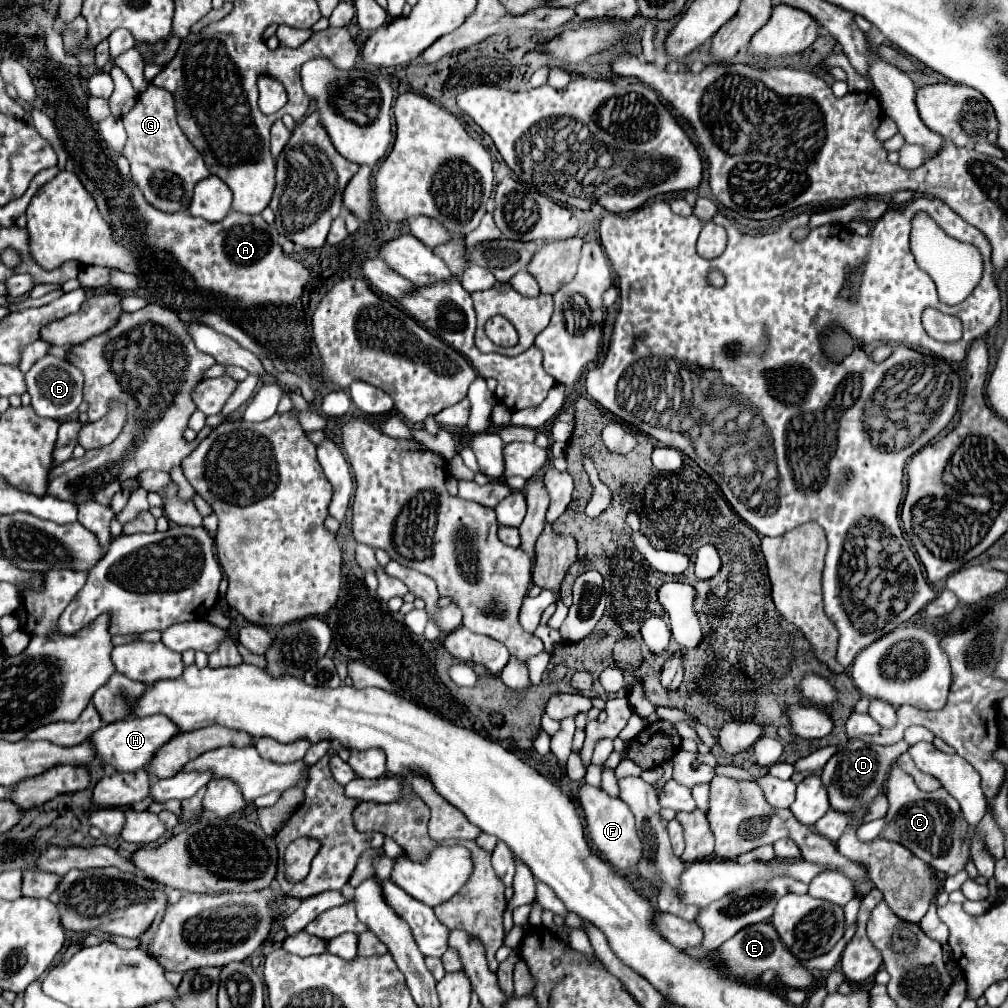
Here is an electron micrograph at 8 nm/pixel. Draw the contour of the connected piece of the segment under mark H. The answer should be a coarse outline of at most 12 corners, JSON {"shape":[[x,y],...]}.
{"shape":[[167,716],[101,726],[91,740],[103,764],[147,768],[177,734]]}

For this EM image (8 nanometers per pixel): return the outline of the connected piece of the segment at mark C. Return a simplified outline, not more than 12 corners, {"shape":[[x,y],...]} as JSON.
{"shape":[[893,764],[887,826],[945,876],[969,860],[969,824],[945,788],[921,792]]}

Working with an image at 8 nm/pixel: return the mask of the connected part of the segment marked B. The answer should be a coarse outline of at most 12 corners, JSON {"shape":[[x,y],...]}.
{"shape":[[45,354],[25,374],[41,418],[65,420],[83,402],[83,372]]}

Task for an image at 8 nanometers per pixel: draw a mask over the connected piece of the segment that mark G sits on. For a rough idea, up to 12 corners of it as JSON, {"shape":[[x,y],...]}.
{"shape":[[149,86],[121,118],[123,156],[145,200],[185,210],[209,176],[177,124]]}

